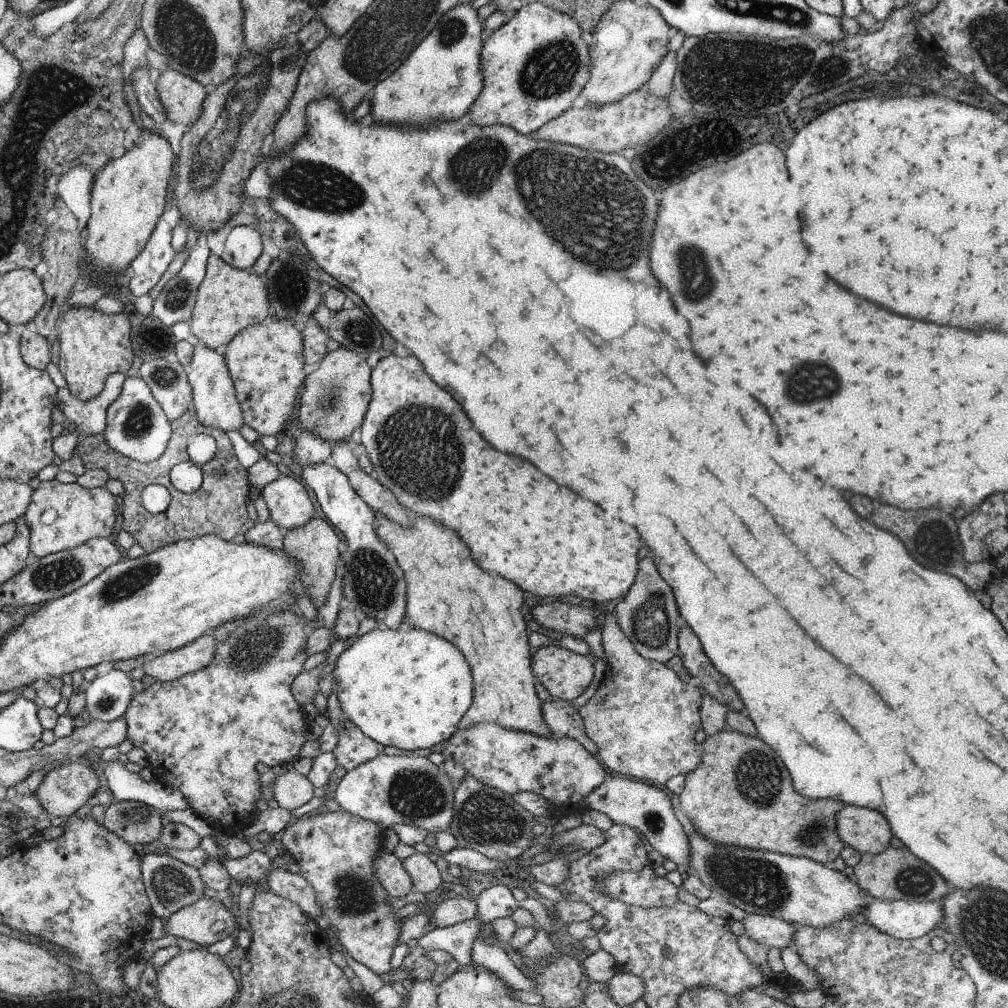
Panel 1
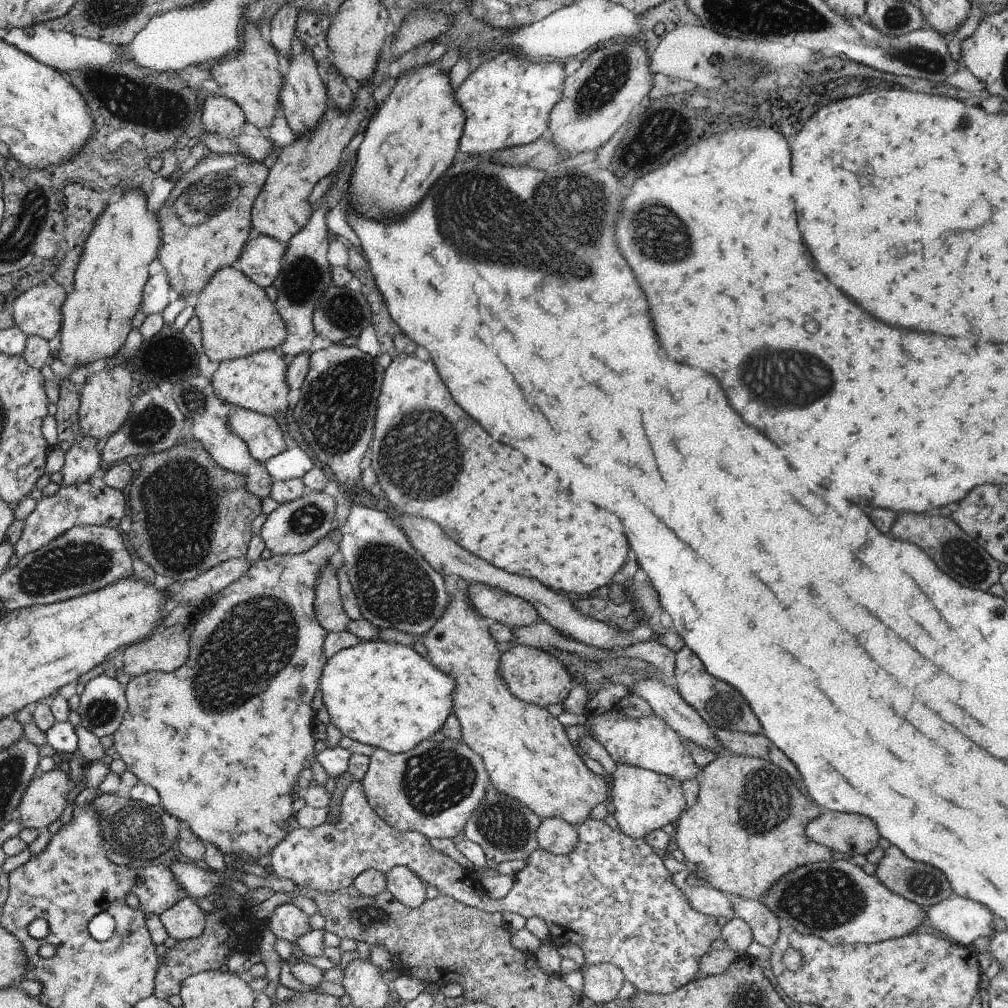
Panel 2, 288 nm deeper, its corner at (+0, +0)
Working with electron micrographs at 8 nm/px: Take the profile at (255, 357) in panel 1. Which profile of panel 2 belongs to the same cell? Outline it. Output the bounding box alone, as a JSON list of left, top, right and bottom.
[211,350,295,416]

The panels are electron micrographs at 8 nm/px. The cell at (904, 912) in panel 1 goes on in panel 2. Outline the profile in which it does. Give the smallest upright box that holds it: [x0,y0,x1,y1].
[925,896,995,946]

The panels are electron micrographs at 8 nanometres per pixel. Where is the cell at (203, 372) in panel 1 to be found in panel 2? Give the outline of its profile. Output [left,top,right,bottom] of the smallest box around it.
[225,404,287,466]

